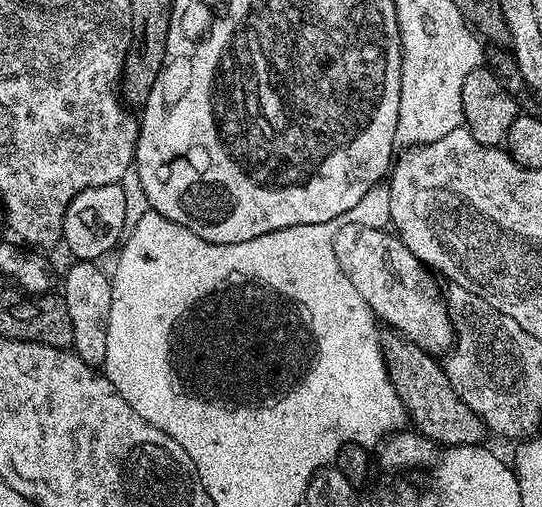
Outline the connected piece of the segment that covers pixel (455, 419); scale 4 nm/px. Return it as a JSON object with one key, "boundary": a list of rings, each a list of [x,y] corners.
{"boundary":[[[397,333],[387,334],[383,338],[382,352],[390,371],[390,384],[400,397],[413,430],[443,448],[476,447],[487,442],[488,432],[484,421],[480,421],[480,417],[476,417],[476,413],[472,413],[472,409],[456,397],[456,389],[452,389],[448,381],[445,366],[439,360],[437,363],[431,352]]]}

